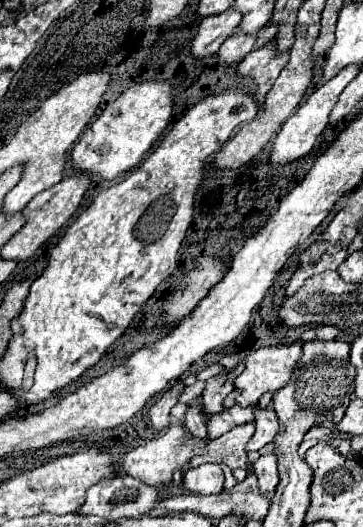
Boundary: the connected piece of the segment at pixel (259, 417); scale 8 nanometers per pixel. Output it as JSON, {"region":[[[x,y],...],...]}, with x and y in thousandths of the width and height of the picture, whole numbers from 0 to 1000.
{"region":[[[711,770],[711,774],[700,774],[700,789],[705,789],[705,820],[678,843],[683,858],[716,854],[727,843],[749,839],[766,820],[766,793],[760,793],[755,778]]]}

